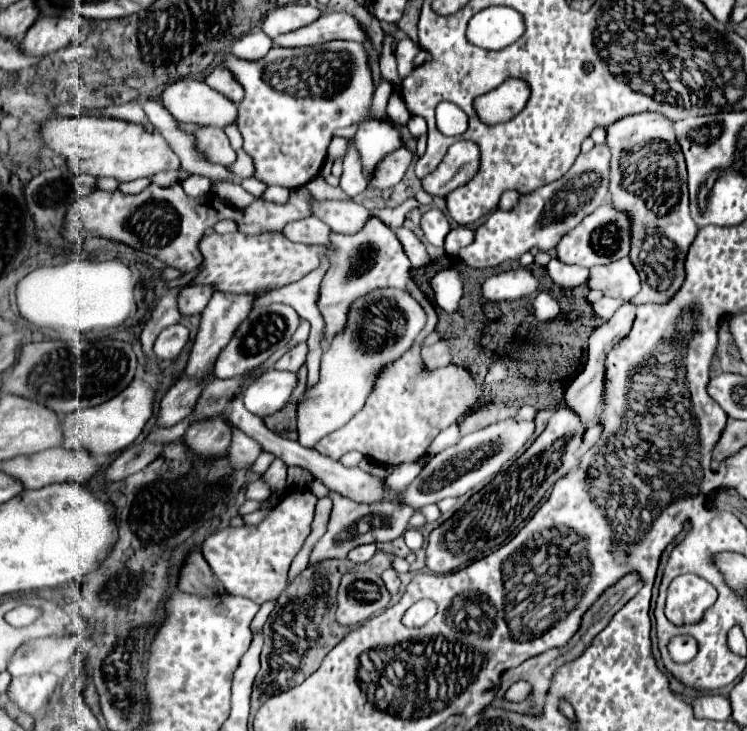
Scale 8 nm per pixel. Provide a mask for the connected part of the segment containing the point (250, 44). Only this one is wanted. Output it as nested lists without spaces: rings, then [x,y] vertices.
[[[254,31],[246,33],[238,39],[238,43],[232,45],[232,55],[238,55],[242,59],[260,59],[262,55],[266,55],[266,51],[270,51],[270,47],[272,39],[262,31]]]

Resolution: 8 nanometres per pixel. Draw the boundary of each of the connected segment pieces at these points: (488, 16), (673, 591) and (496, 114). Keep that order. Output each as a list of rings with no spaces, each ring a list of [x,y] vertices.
[[[488,7],[470,19],[466,37],[476,47],[496,51],[514,43],[522,31],[522,15],[518,15],[514,9]]]
[[[680,575],[668,587],[666,617],[674,625],[696,623],[716,599],[716,589],[696,575]]]
[[[506,79],[494,91],[476,99],[476,113],[484,123],[500,123],[512,119],[526,105],[530,87],[522,79]]]

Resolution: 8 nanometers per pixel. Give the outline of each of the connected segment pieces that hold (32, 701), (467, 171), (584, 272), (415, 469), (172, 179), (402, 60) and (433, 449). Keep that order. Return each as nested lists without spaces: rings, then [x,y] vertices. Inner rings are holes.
[[[54,673],[18,677],[12,681],[8,695],[22,711],[36,715],[44,707],[44,699],[50,697],[58,689],[58,685],[60,685],[60,679]]]
[[[458,141],[448,149],[438,169],[422,179],[422,189],[432,197],[446,197],[450,191],[466,183],[476,169],[478,149],[470,141]]]
[[[550,259],[548,263],[548,275],[556,285],[560,285],[566,293],[574,291],[578,285],[582,285],[588,279],[588,269],[582,267],[572,267],[566,263],[560,263],[558,259]]]
[[[410,463],[410,465],[398,465],[392,475],[386,477],[388,485],[394,487],[394,489],[402,489],[406,487],[408,483],[412,483],[412,479],[420,473],[420,465],[418,463]]]
[[[178,169],[178,171],[164,171],[164,173],[156,173],[156,175],[152,175],[152,177],[150,177],[150,181],[152,181],[152,183],[156,183],[156,185],[160,185],[160,187],[168,187],[168,185],[174,185],[174,183],[178,183],[178,181],[186,179],[186,177],[188,177],[188,173],[186,173],[186,171],[182,171],[182,169]]]
[[[400,39],[396,41],[396,59],[398,59],[398,73],[404,79],[406,75],[410,75],[410,71],[414,71],[414,55],[418,53],[418,47],[412,41]]]
[[[450,425],[450,427],[446,427],[444,431],[440,431],[438,435],[436,435],[436,439],[432,441],[432,445],[428,447],[428,455],[426,455],[426,459],[424,459],[424,463],[428,461],[428,459],[432,459],[436,453],[440,453],[442,449],[446,449],[446,447],[452,447],[452,445],[456,445],[460,441],[460,433],[458,433],[458,425]]]

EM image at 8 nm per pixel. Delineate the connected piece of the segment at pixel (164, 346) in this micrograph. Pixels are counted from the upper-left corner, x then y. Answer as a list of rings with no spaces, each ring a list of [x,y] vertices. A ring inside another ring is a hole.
[[[176,323],[176,325],[170,325],[160,331],[160,335],[154,343],[154,353],[160,359],[172,361],[180,355],[180,351],[184,349],[186,343],[188,343],[188,329],[182,323]]]

